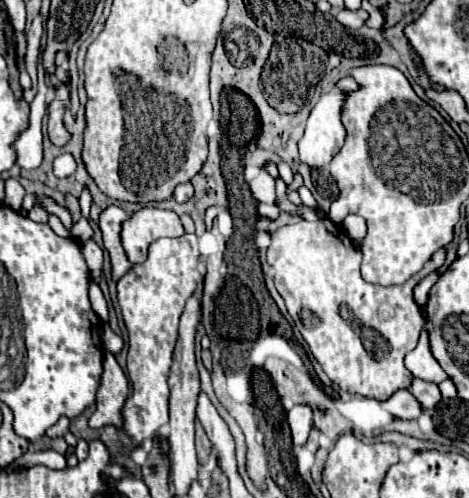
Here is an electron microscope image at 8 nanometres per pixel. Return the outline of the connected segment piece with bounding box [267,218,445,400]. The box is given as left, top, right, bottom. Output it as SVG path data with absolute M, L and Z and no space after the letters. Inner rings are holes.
M329 218L315 220L315 222L297 222L287 224L271 232L271 246L267 250L267 264L275 270L273 282L281 298L285 300L285 306L305 338L311 354L321 364L323 372L335 382L341 390L357 392L361 396L371 396L375 400L387 400L395 390L409 388L413 376L403 366L403 358L407 352L411 352L417 344L417 338L423 330L425 318L421 316L417 304L413 302L413 286L443 266L445 262L445 250L439 248L431 260L405 284L401 286L375 286L361 278L359 264L361 264L361 252L359 246L349 236L339 236L341 228L339 224L333 224Z

